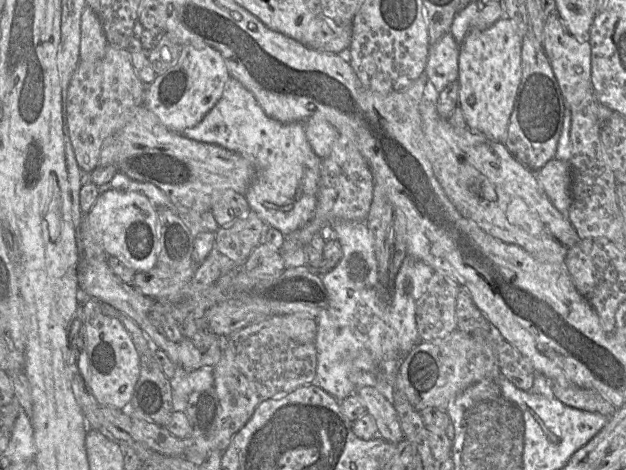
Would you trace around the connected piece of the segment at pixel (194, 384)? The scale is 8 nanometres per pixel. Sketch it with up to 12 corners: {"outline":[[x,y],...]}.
{"outline":[[213,367],[172,378],[173,410],[185,411],[194,391],[214,386]]}

